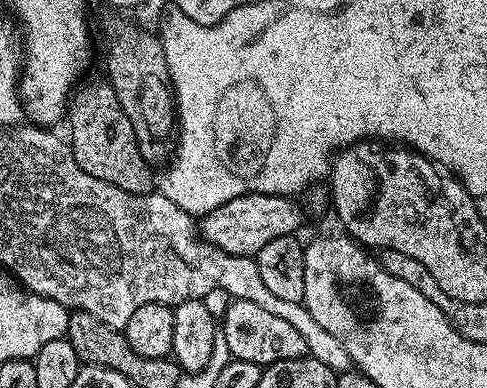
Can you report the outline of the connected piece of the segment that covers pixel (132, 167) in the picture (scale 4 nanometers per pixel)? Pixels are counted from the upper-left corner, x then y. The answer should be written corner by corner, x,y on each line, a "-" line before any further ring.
100,80
85,88
77,87
70,97
66,124
72,127
70,143
74,162
78,162
78,166
82,166
86,174
94,174
94,178
102,178
102,182
110,182
110,186
118,186
118,190
147,196
154,188
153,165
142,154
136,141
134,126
130,126
130,118
126,118
120,108
116,91
111,84

